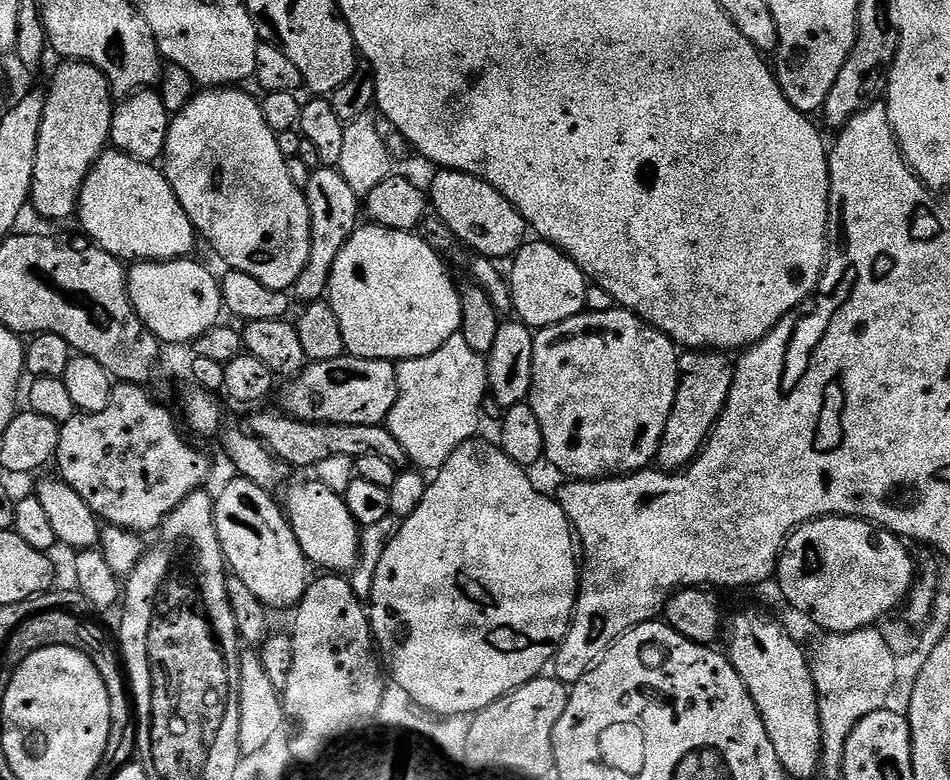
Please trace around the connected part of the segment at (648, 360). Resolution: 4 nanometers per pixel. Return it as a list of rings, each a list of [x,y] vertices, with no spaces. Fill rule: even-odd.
[[[619,306],[610,312],[589,312],[587,310],[574,318],[566,318],[566,322],[558,322],[549,328],[541,328],[532,337],[534,342],[534,370],[532,371],[532,389],[527,398],[534,410],[534,418],[538,418],[538,426],[542,426],[544,439],[544,459],[554,462],[558,470],[566,478],[574,480],[603,480],[615,478],[629,472],[647,469],[655,461],[656,451],[662,442],[662,434],[666,430],[666,418],[670,418],[670,410],[674,406],[674,398],[680,381],[680,352],[677,345],[664,332],[641,320],[634,312]]]

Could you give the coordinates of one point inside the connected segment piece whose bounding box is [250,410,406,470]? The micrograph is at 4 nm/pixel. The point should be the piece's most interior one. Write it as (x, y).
(299, 444)

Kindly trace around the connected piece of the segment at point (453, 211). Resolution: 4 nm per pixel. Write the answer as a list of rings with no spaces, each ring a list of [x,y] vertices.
[[[440,170],[432,180],[432,196],[430,192],[430,208],[438,217],[439,223],[447,231],[456,235],[461,245],[476,251],[475,255],[493,262],[515,256],[517,250],[526,243],[526,225],[522,214],[494,186],[485,180],[478,179],[465,172]]]

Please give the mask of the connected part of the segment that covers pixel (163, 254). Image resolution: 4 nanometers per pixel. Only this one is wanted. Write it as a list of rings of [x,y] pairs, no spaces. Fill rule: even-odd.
[[[105,150],[88,172],[88,178],[80,191],[79,220],[95,247],[114,254],[122,262],[182,260],[195,253],[192,251],[198,241],[196,227],[190,222],[186,210],[182,210],[182,202],[178,202],[163,171],[155,163],[136,160],[125,152],[115,150]]]

